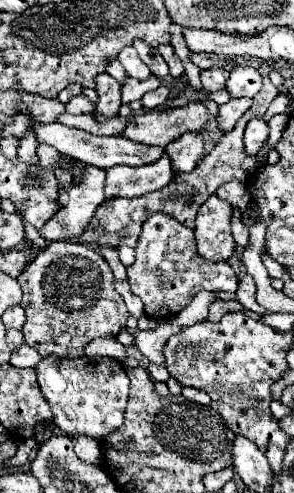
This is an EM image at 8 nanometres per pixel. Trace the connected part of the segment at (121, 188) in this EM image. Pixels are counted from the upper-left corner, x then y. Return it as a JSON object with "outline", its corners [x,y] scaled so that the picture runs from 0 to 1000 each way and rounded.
{"outline":[[[554,312],[520,333],[473,337],[473,341],[446,341],[446,337],[371,341],[364,365],[357,365],[357,398],[459,402],[520,385],[548,385],[582,369],[582,357],[588,349],[582,349],[582,329],[568,325],[568,312]]]}

